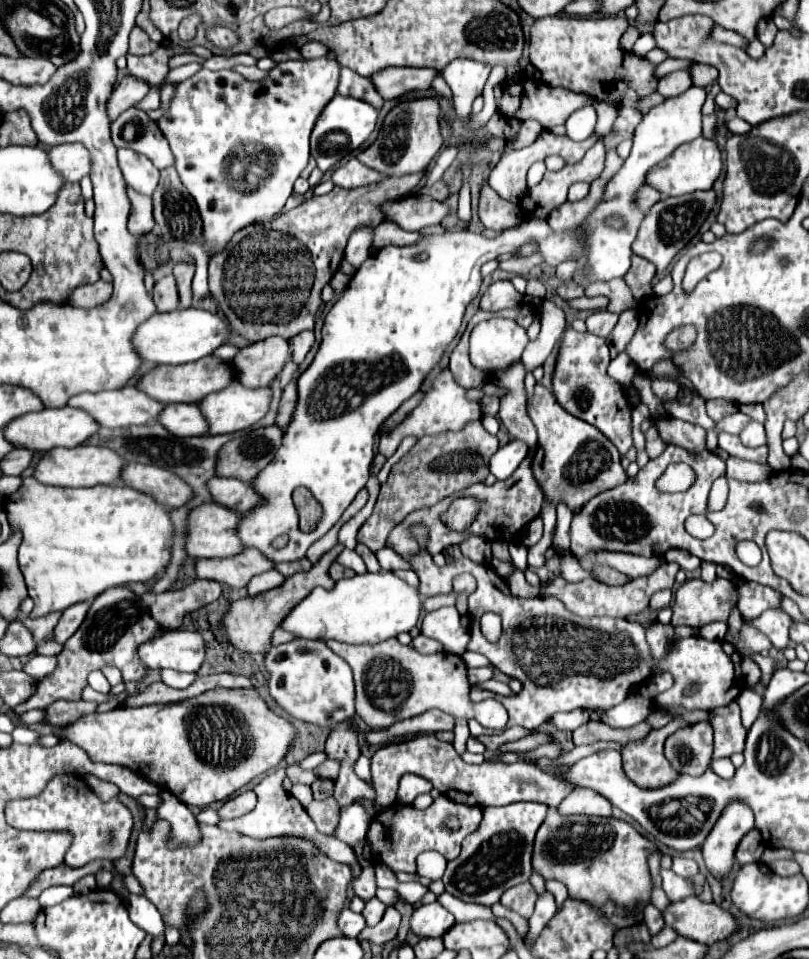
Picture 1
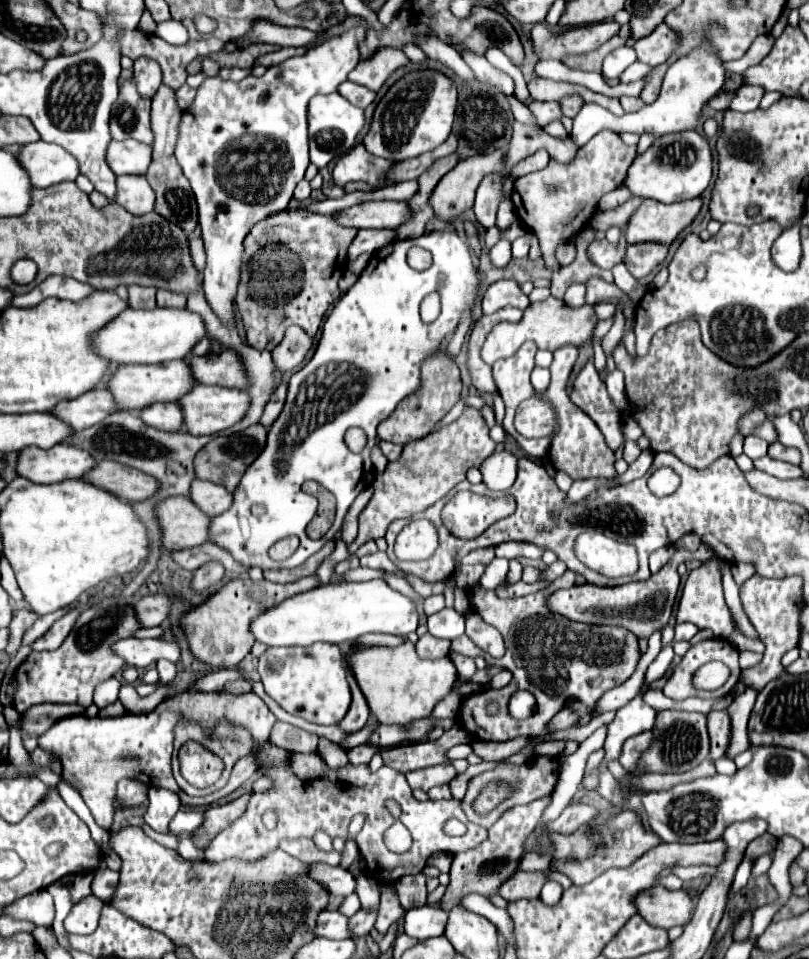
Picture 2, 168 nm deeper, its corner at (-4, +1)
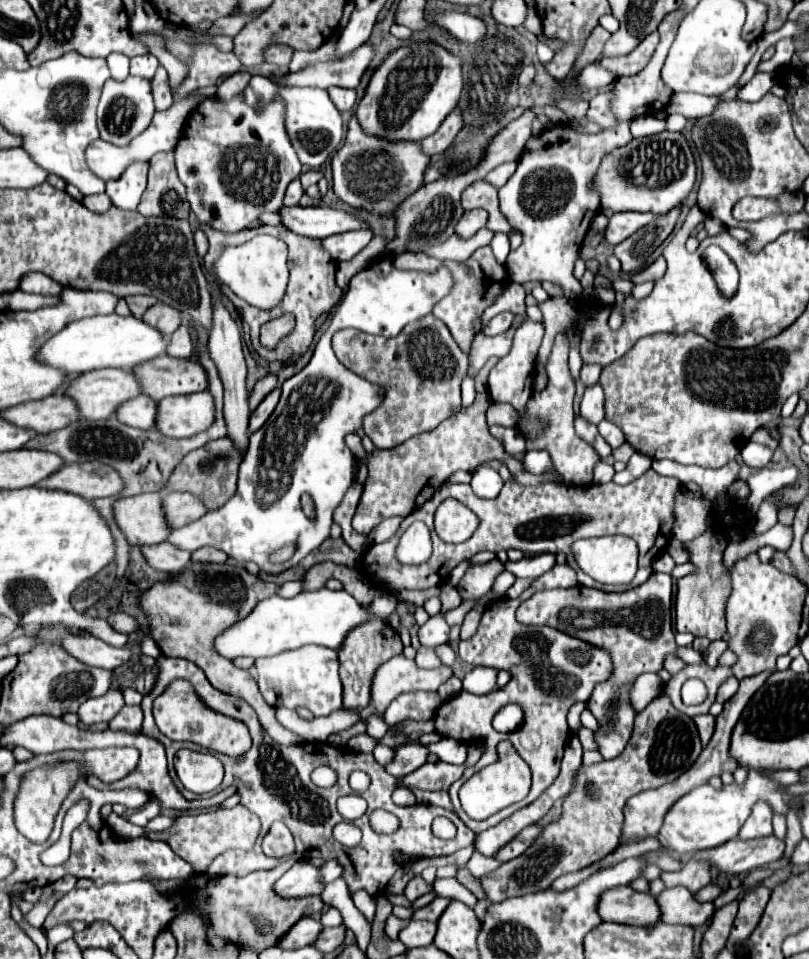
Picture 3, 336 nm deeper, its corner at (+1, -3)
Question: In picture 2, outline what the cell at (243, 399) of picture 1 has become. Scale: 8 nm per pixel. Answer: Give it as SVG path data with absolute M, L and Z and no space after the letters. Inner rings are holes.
M199 384L195 386L195 390L191 390L191 394L187 394L187 398L179 400L179 406L185 416L185 430L195 436L209 436L209 434L219 434L229 426L237 424L247 412L249 396L237 388Z

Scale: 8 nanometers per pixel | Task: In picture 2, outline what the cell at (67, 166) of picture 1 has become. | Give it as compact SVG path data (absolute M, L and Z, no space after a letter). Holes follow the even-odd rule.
M43 140L25 144L17 152L17 158L23 162L31 178L31 186L35 188L49 188L79 176L77 160L57 144L47 144Z

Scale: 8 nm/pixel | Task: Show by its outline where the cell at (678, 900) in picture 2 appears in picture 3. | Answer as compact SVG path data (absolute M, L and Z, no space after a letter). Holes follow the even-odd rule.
M618 886L614 890L606 890L602 894L602 902L598 902L602 920L606 922L620 922L620 924L632 924L632 926L654 926L662 920L662 910L652 894L636 892L630 886Z

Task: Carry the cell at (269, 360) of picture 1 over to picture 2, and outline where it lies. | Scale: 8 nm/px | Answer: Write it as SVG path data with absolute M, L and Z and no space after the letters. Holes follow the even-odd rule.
M213 350L205 356L187 356L191 362L191 370L195 370L195 378L199 384L215 384L227 388L247 388L247 376L241 366L241 360L231 350Z

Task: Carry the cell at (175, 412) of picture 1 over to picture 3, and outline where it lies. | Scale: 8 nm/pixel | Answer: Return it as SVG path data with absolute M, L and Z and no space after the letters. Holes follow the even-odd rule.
M142 396L142 398L134 398L134 402L126 402L126 406L122 406L122 410L118 410L116 418L134 428L154 430L156 412L158 412L158 404L152 398Z

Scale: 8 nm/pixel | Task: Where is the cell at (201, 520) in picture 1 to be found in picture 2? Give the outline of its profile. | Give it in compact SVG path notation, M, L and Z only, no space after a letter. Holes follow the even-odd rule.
M165 498L155 504L155 516L161 528L161 546L169 552L209 542L209 522L189 498Z

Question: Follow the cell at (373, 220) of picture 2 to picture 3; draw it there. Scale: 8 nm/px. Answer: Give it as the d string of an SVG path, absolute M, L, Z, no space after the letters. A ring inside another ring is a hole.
M294 206L294 208L282 208L282 224L294 230L300 236L310 238L328 238L330 234L342 234L350 230L370 230L370 224L360 220L358 216L334 210L326 206Z

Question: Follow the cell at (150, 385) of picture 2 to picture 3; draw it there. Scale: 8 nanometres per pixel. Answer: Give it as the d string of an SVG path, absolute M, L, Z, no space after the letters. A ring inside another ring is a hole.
M102 368L102 370L92 370L82 374L78 380L74 380L68 388L70 398L74 398L82 410L82 418L88 420L100 420L100 418L110 418L116 414L118 406L124 404L126 400L132 400L136 396L142 396L142 384L134 376L132 370L122 370L122 368Z

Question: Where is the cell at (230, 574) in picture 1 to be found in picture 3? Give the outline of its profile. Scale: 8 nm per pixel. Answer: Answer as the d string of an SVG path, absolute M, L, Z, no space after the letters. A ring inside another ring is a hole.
M162 542L158 546L144 546L142 554L146 556L148 564L156 570L164 570L164 572L182 572L186 570L188 562L190 562L190 552L182 550L170 542Z

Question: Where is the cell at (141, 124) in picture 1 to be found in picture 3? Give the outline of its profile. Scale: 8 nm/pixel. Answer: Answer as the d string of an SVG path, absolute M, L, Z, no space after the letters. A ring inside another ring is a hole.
M128 76L122 82L110 78L104 84L102 98L98 104L100 138L110 144L116 144L116 146L126 146L126 142L130 142L134 136L138 136L142 130L146 130L146 126L150 126L154 112L156 110L154 110L154 102L152 102L152 94L150 94L150 82L146 82L144 78L138 78L138 76Z

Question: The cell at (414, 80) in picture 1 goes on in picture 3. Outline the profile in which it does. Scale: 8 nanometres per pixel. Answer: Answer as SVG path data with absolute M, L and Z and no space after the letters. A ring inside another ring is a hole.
M364 44L354 52L354 58L346 58L346 62L334 62L334 66L304 68L300 72L292 72L292 74L280 78L280 82L288 84L288 86L358 88L364 72L368 70L368 66L374 58L374 54L376 54L374 48Z

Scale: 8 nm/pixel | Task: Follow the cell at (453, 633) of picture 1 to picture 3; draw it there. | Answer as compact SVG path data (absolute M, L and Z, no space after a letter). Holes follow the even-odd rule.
M432 616L418 632L420 644L422 646L440 646L440 644L448 644L450 640L450 626L446 624L444 616Z

